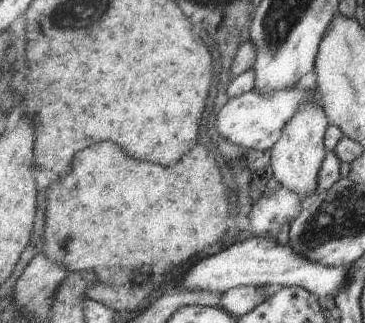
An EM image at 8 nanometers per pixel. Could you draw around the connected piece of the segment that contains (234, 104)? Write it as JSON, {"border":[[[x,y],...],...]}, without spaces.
{"border":[[[296,86],[277,92],[260,92],[253,89],[238,98],[229,99],[218,111],[215,123],[217,123],[217,129],[223,139],[228,139],[241,148],[265,152],[265,149],[271,149],[279,139],[283,125],[290,120],[290,117],[297,110],[297,106],[303,102],[315,102],[313,99],[316,98],[315,91]]]}

